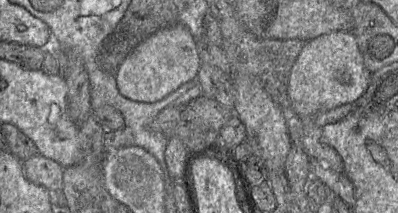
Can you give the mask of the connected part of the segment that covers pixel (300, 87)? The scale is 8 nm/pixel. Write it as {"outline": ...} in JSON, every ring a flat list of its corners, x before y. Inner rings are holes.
{"outline":[[334,31,307,41,290,72,288,96,291,106,299,117,313,117,344,104,355,104,366,91,370,82,355,36,351,31]]}

